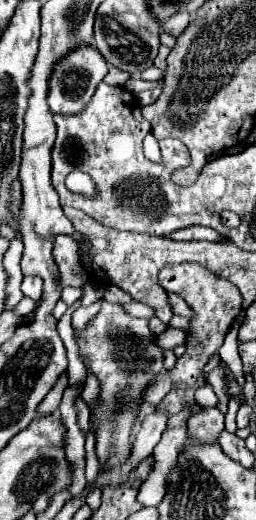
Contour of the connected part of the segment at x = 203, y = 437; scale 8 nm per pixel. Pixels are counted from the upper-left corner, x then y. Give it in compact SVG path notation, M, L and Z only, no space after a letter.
M207 407L207 409L203 409L201 413L197 413L189 419L187 435L193 435L201 443L207 443L207 441L215 443L217 435L223 429L223 419L225 419L225 415L219 409L209 409Z

